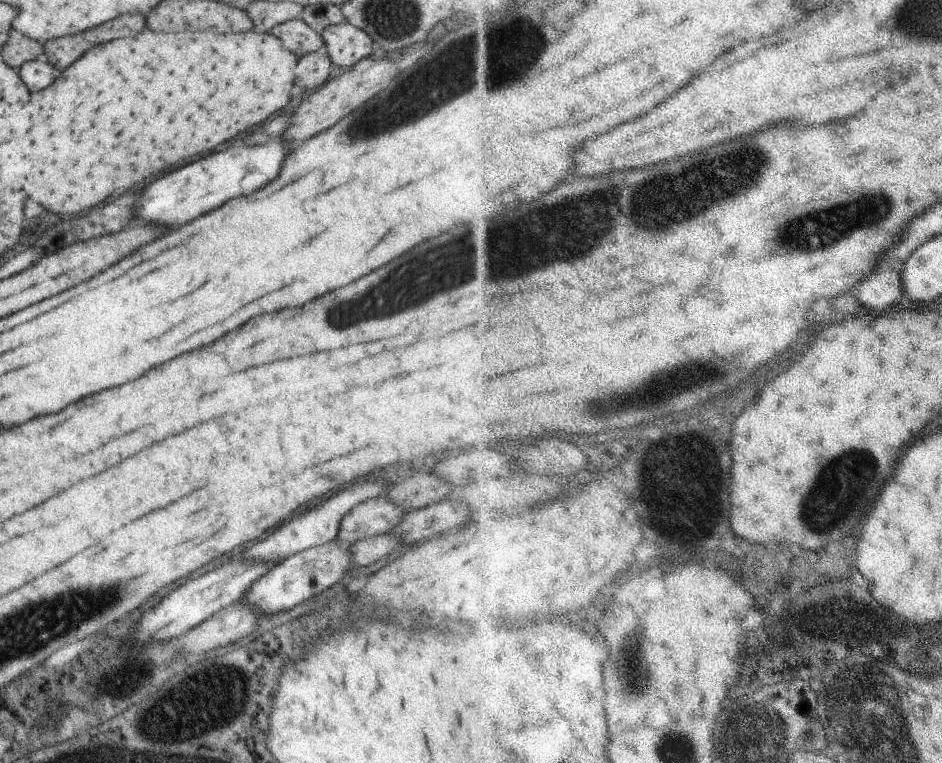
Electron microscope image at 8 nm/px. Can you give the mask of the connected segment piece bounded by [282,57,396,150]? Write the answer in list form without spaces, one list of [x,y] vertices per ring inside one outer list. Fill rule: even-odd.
[[[368,57],[357,62],[344,74],[333,80],[328,80],[326,84],[319,86],[319,90],[316,90],[314,94],[310,94],[300,102],[300,106],[296,108],[296,112],[290,118],[290,126],[286,128],[286,132],[282,136],[284,142],[290,146],[290,150],[294,150],[296,144],[316,136],[322,130],[328,130],[334,124],[332,118],[336,118],[336,122],[340,122],[340,118],[344,118],[344,114],[352,114],[352,110],[358,110],[372,96],[376,96],[382,88],[386,88],[394,76],[396,76],[396,64],[394,62],[370,60]]]

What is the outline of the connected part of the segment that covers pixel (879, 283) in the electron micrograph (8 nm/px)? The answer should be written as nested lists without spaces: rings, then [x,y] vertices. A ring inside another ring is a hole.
[[[900,270],[878,272],[870,280],[864,282],[862,302],[872,310],[886,312],[894,304],[898,304],[905,294],[905,278]]]

